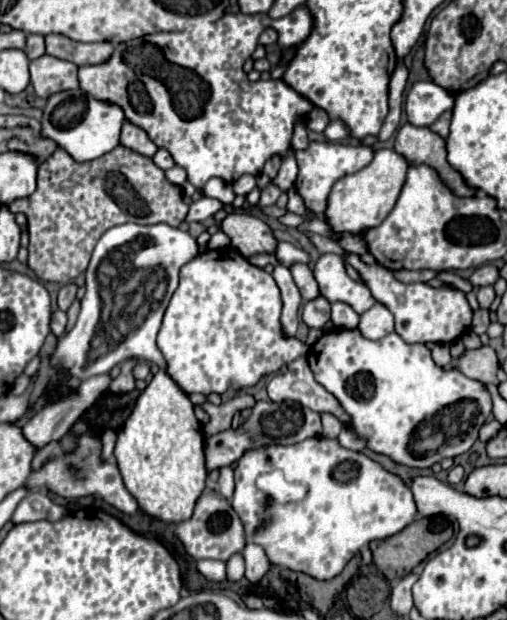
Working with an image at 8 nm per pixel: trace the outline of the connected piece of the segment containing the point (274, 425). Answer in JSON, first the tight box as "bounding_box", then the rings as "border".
{"bounding_box":[204,401,322,471],"border":[[[258,401],[252,407],[252,413],[236,427],[236,429],[228,429],[222,431],[218,435],[212,435],[206,439],[204,445],[204,455],[206,455],[206,467],[208,471],[212,469],[220,469],[224,465],[232,465],[234,461],[238,461],[244,451],[248,449],[258,449],[258,447],[266,447],[266,445],[294,445],[300,443],[308,437],[316,437],[322,435],[322,423],[320,423],[320,415],[296,401],[282,401],[282,403],[272,403],[272,401]]]}

